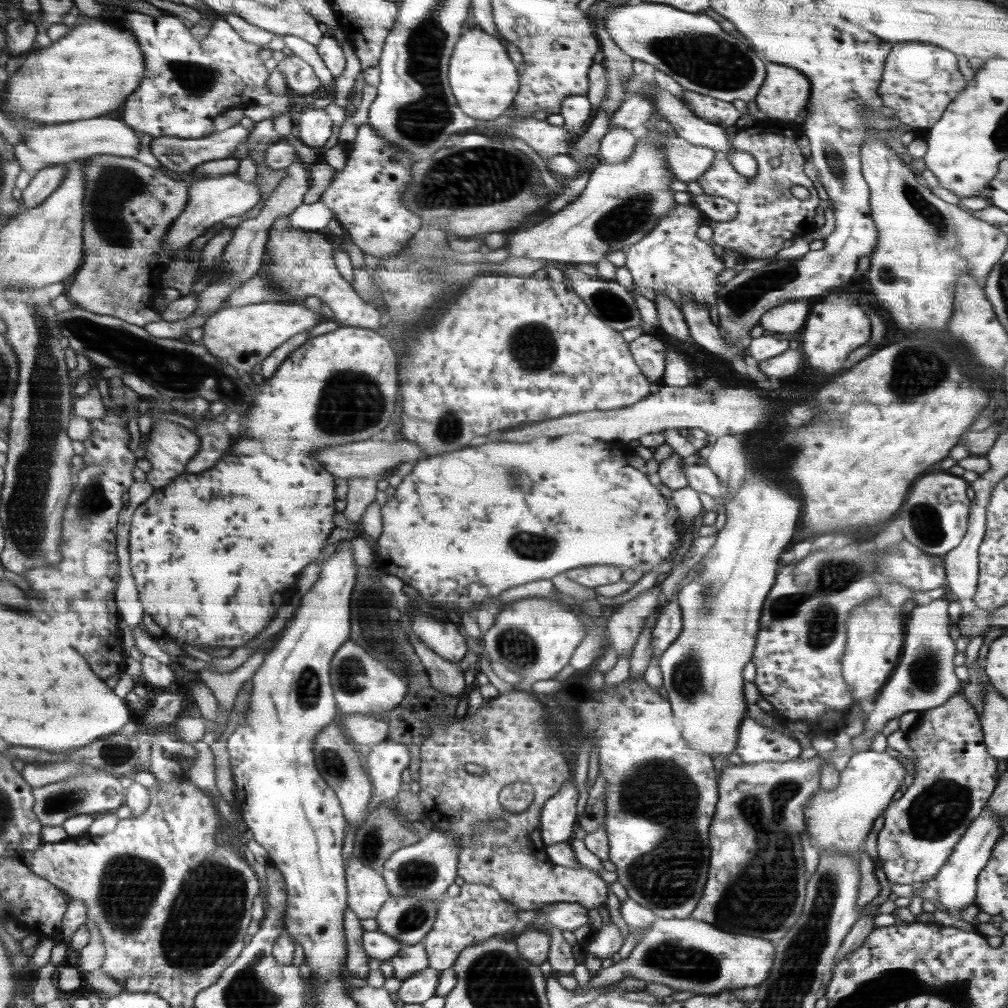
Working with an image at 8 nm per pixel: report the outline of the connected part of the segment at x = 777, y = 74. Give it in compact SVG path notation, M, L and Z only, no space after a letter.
M769 62L767 71L767 80L755 99L758 110L766 115L767 121L794 122L810 103L811 81L785 64Z

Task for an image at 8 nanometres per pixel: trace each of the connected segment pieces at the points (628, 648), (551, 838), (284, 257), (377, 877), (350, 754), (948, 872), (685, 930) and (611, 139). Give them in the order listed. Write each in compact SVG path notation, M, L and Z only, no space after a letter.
M659 580L650 590L613 609L613 614L608 620L608 634L618 658L620 656L631 658L646 618L658 607L660 592L662 589Z
M574 772L573 781L568 784L563 784L563 788L558 791L550 800L547 800L543 807L543 839L544 844L548 846L558 842L568 842L568 838L572 836L574 824L576 824L576 786L574 786Z
M289 215L276 218L269 230L269 240L266 244L269 259L265 266L269 273L269 284L275 286L281 294L287 294L286 301L297 302L308 296L318 296L331 308L336 324L360 328L382 329L380 312L371 303L366 303L352 288L347 280L342 278L334 264L334 252L328 240L322 238L318 231L307 231L291 225Z
M353 854L348 858L347 904L360 919L375 918L390 899L386 878Z
M335 720L318 732L318 735L313 740L312 752L314 753L318 774L320 774L326 781L326 784L331 786L332 790L336 793L346 822L348 824L353 822L353 825L358 825L362 824L368 815L371 798L374 796L374 785L370 784L370 778L366 776L366 772L360 766L358 754L352 750L352 746L348 744L346 736L336 726L337 723Z
M984 809L964 831L960 840L956 843L952 854L948 857L946 864L940 868L940 873L936 875L934 880L937 882L938 896L936 903L945 906L943 910L946 913L952 913L956 918L963 908L972 905L975 902L975 894L977 891L977 880L984 866L988 864L993 848L996 843L1003 837L1004 822L1001 818L990 809Z
M658 917L639 938L626 960L602 968L588 985L578 986L574 992L583 993L599 986L619 982L626 976L670 986L677 992L694 992L696 995L732 992L737 988L758 986L771 972L774 946L762 938L746 934L730 934L714 928L703 920L692 917L663 919Z
M612 128L602 138L599 147L600 158L608 164L626 162L633 153L636 145L637 132L624 128Z

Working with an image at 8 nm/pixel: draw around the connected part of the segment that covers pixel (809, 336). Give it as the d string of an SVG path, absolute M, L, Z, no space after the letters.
M826 294L825 299L812 306L806 319L803 333L803 352L809 367L820 374L842 374L844 361L854 348L870 340L870 320L866 312L852 302L852 299L840 295Z

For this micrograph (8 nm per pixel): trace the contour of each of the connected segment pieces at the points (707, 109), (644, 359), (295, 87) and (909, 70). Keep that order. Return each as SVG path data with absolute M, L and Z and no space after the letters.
M686 89L682 91L682 94L682 101L690 105L693 115L716 124L716 126L726 129L728 126L736 125L736 120L741 118L740 112L732 106L732 103Z
M646 331L631 342L632 356L644 376L660 382L666 371L665 347L661 340Z
M287 53L283 60L277 62L277 69L281 72L280 77L285 79L295 94L310 95L321 86L310 64L292 53Z
M911 41L896 43L885 60L879 96L883 98L884 106L894 110L897 123L910 126L908 139L926 141L926 134L942 119L946 106L967 88L966 80L958 70L956 55L940 45Z

